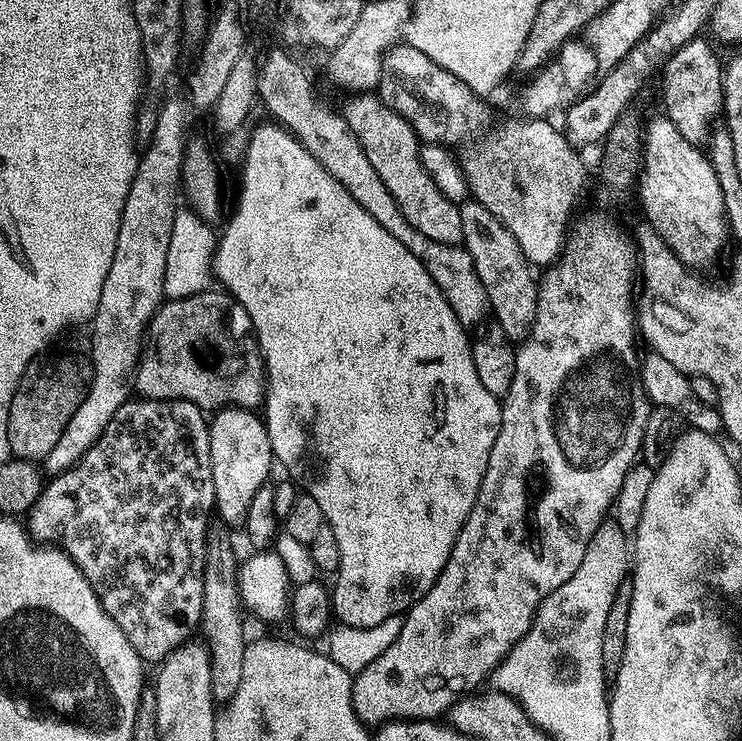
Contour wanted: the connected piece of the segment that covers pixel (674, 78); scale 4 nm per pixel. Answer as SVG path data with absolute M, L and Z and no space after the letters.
M697 38L679 48L664 64L659 76L663 115L672 120L674 126L678 126L678 134L682 134L686 142L703 145L710 131L708 120L724 111L722 60L712 53L711 46L704 38Z

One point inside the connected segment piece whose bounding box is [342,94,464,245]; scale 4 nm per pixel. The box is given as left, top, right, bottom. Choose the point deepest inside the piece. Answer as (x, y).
(389, 142)

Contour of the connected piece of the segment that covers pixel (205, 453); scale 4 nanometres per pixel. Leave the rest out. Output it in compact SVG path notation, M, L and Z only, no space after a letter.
M143 398L129 399L110 418L106 430L96 439L94 446L82 454L82 458L72 468L65 472L53 475L40 491L38 502L26 514L26 526L37 541L47 542L49 545L58 545L61 552L82 570L82 574L90 582L90 586L100 599L100 605L118 622L118 630L126 634L130 646L145 662L163 662L174 649L187 643L193 636L192 631L200 628L200 619L204 609L204 559L208 549L208 515L213 515L216 508L214 494L214 474L212 473L212 459L210 458L210 438L208 437L209 421L204 420L205 413L198 406L188 400L145 400Z

